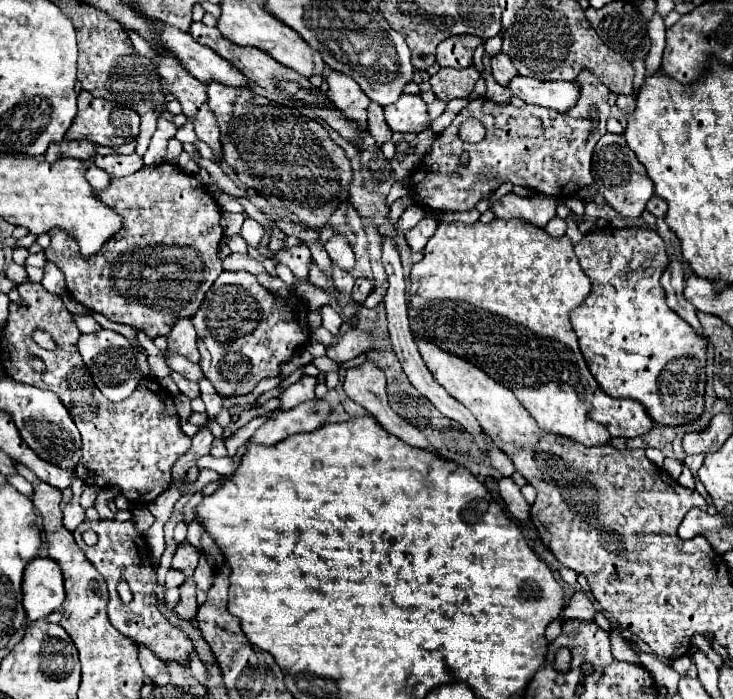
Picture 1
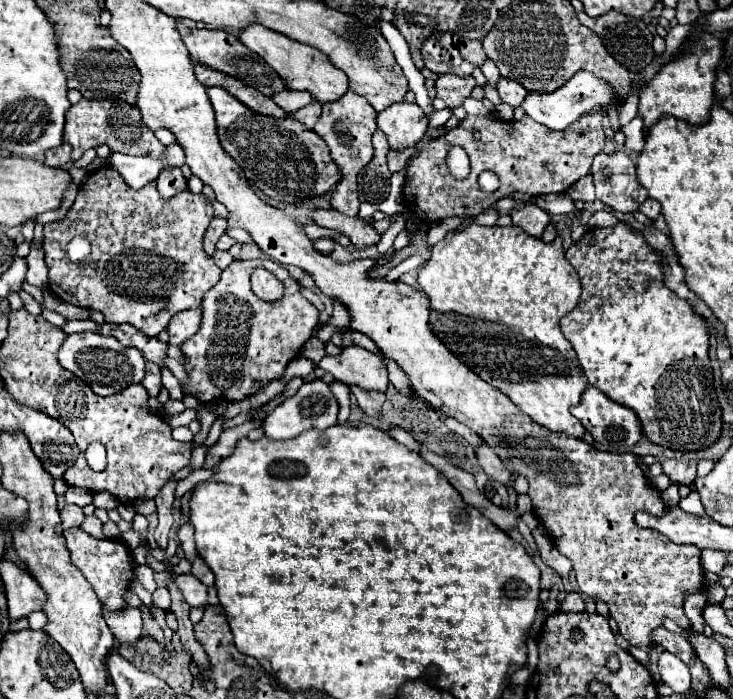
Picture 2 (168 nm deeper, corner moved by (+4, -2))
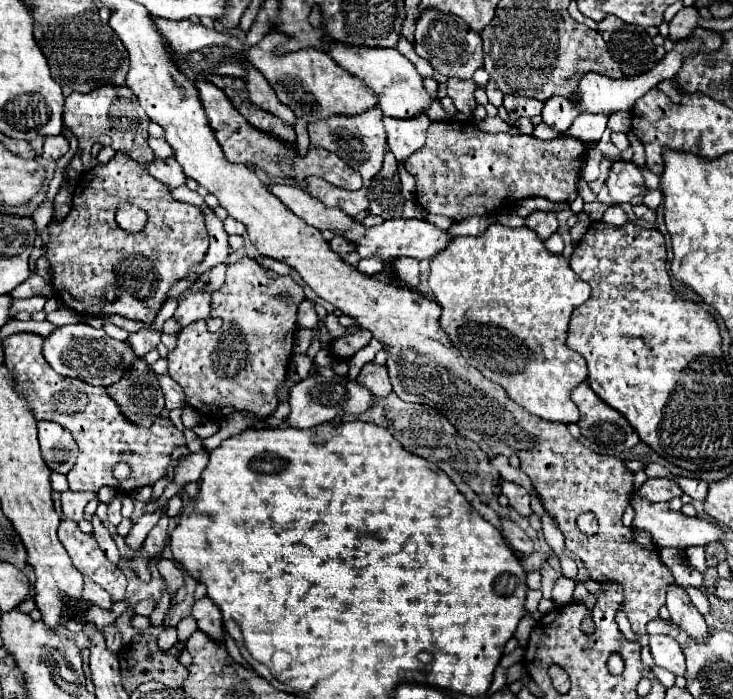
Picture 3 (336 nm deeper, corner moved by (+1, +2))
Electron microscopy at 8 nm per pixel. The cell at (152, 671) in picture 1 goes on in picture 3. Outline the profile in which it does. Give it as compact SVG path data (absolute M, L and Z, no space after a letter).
M85 577L85 583L83 583L81 601L91 603L91 605L97 605L97 607L103 607L103 609L111 609L111 605L113 605L109 593L105 593L105 589L101 589L97 583L89 581L87 577Z

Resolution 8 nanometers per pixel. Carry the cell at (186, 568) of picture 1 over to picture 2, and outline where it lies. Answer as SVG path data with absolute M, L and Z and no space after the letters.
M186 573L186 575L174 575L172 577L174 585L182 591L186 603L190 607L202 607L202 605L208 605L206 601L206 585L202 581L198 581L192 573Z

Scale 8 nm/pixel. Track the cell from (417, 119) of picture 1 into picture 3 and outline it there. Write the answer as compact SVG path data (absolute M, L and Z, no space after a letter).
M419 115L411 121L383 117L383 123L387 131L387 147L395 155L395 159L403 163L409 155L425 145L427 127L431 121L427 115Z

